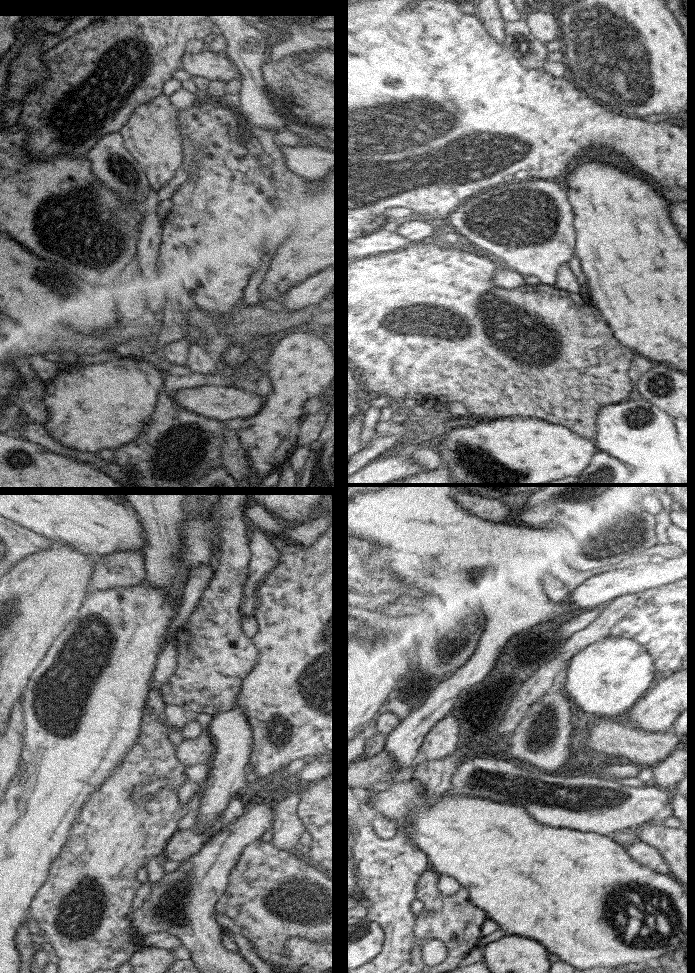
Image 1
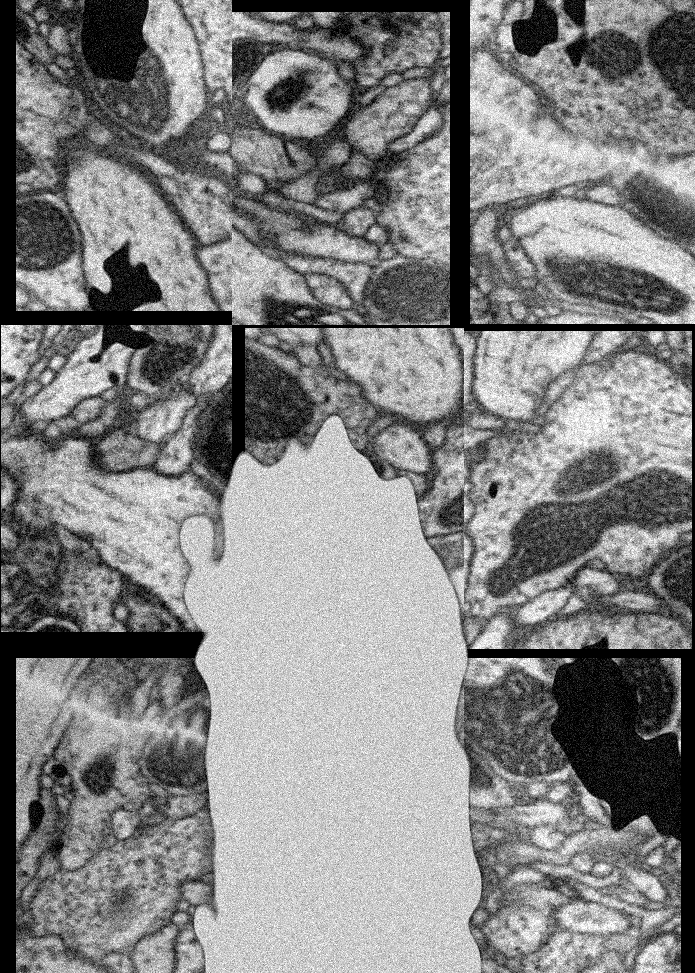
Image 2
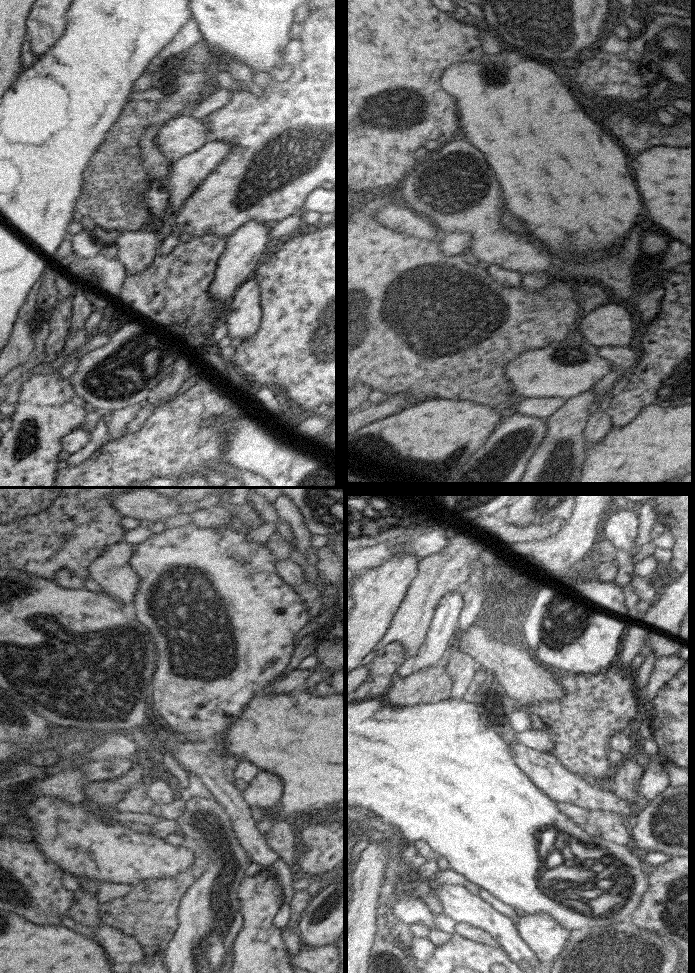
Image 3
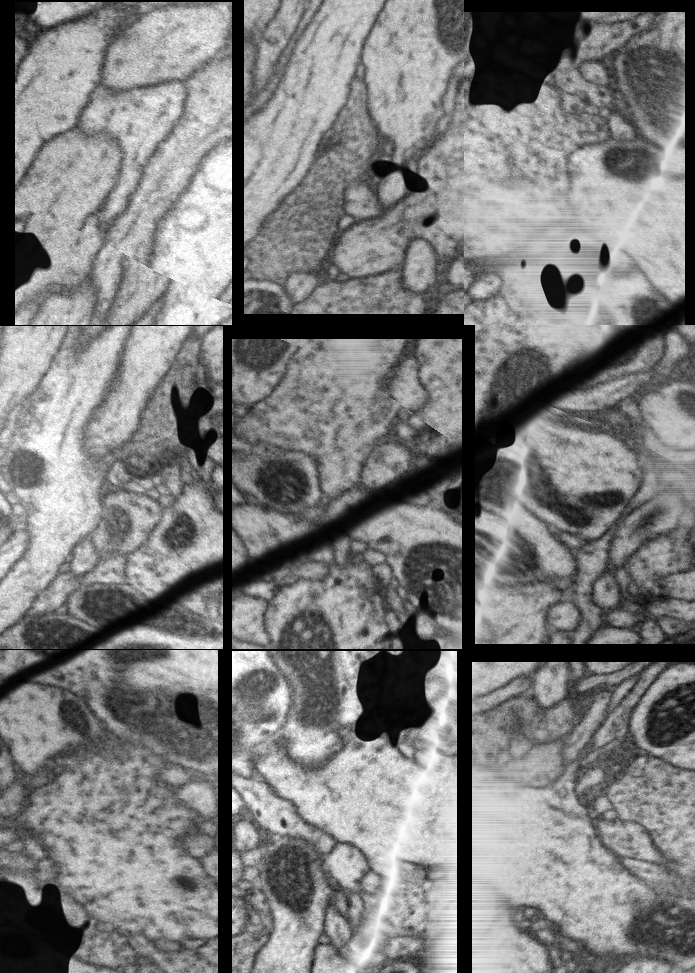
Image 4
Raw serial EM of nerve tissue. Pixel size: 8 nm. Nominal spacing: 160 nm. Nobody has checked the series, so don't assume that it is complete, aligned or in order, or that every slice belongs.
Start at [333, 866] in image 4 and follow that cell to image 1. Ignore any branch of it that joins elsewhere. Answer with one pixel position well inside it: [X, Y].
[309, 294]

